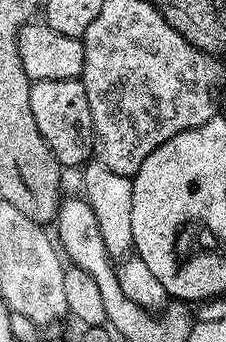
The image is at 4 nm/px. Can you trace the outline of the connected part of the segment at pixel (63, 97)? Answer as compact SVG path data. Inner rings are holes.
M80 79L66 81L38 81L30 89L30 109L38 124L42 141L50 145L50 153L61 168L83 168L94 155L94 121L90 117L90 101L86 101L86 89Z

